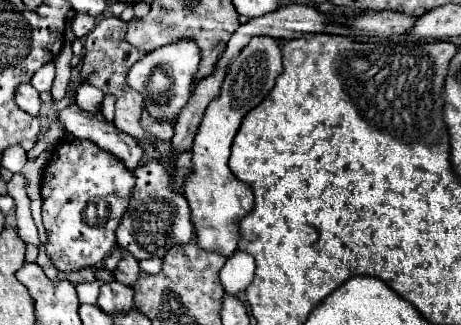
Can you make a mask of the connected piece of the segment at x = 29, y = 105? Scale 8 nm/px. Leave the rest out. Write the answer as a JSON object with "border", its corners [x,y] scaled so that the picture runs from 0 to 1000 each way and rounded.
{"border":[[[56,258],[56,265],[39,265],[35,320],[39,320],[43,338],[52,338],[52,345],[61,345],[69,357],[82,357],[82,338],[91,326],[91,308],[87,308],[82,277],[69,258]]]}

